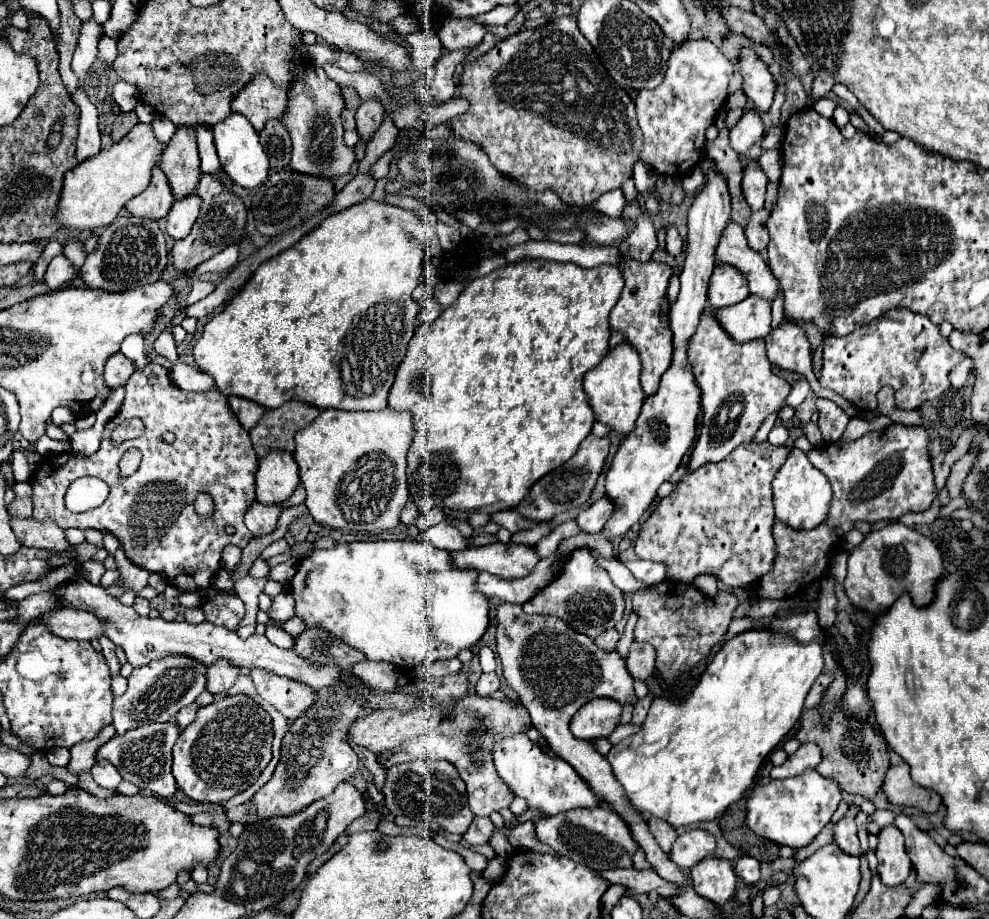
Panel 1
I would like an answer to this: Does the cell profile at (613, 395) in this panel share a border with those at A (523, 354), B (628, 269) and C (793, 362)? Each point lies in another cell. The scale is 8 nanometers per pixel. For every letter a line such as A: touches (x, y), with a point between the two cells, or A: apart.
A: touches (583, 388)
B: touches (640, 364)
C: apart

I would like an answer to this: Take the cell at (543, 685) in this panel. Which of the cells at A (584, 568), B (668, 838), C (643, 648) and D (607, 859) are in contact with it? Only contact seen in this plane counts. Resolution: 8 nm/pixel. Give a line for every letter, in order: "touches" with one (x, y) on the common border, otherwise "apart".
A: touches (559, 619)
B: touches (653, 838)
C: touches (627, 670)
D: touches (626, 823)

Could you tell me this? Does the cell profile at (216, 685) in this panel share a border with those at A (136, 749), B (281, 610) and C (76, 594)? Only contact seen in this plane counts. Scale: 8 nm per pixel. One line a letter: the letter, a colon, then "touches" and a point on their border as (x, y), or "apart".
A: apart
B: apart
C: touches (228, 662)

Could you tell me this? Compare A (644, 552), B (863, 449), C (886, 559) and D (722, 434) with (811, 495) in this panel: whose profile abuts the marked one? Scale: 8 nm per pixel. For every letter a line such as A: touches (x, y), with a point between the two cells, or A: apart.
A: touches (772, 487)
B: touches (828, 505)
C: apart
D: apart

